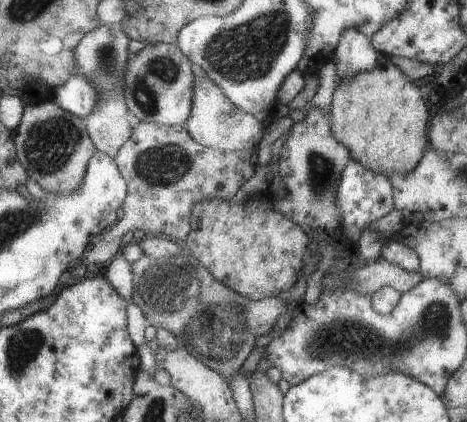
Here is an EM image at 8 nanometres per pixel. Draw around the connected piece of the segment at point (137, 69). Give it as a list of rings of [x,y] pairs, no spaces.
[[[146,44],[138,54],[131,54],[127,76],[124,76],[124,98],[129,111],[143,122],[186,125],[195,107],[197,77],[192,64],[178,44]]]

